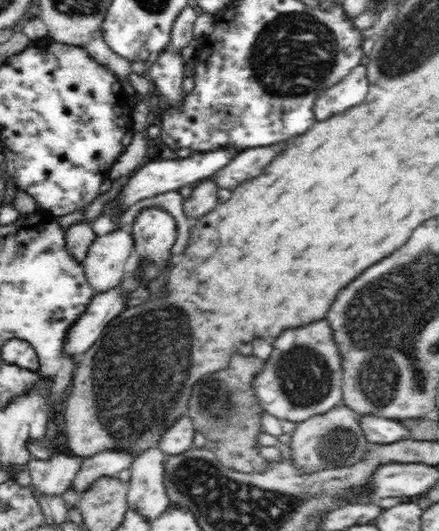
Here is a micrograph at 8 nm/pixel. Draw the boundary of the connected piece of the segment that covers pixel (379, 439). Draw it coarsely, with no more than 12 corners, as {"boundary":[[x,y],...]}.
{"boundary":[[364,415],[367,442],[392,444],[408,437],[400,419]]}

